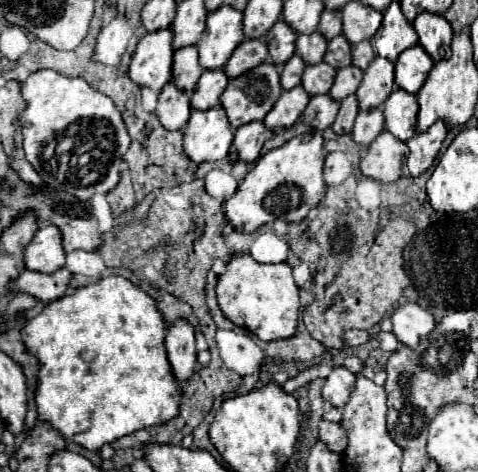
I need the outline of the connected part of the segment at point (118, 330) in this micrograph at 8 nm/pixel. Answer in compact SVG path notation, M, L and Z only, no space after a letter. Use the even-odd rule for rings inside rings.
M123 276L101 278L95 284L77 288L75 294L71 294L71 296L63 296L63 298L59 298L55 302L49 302L45 306L45 310L39 316L27 320L27 324L21 330L23 344L27 346L27 350L31 354L35 354L39 358L39 384L37 384L37 390L35 390L35 402L37 402L37 416L39 416L39 420L51 422L51 426L55 426L67 438L67 442L73 442L73 444L79 444L79 446L83 446L87 450L99 452L105 442L113 442L113 440L117 440L121 436L133 434L133 432L143 430L143 428L161 426L161 424L167 424L169 420L177 418L183 392L181 392L179 380L175 378L175 374L171 370L171 364L167 360L165 330L167 330L167 324L165 324L165 320L163 320L163 316L159 312L159 306L155 302L155 298L151 298L147 292L143 292L141 288L137 288L135 284L131 284Z

